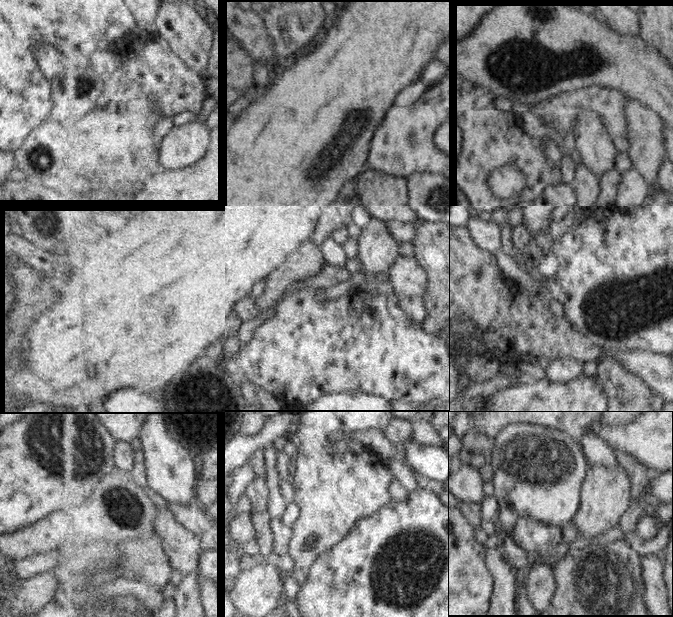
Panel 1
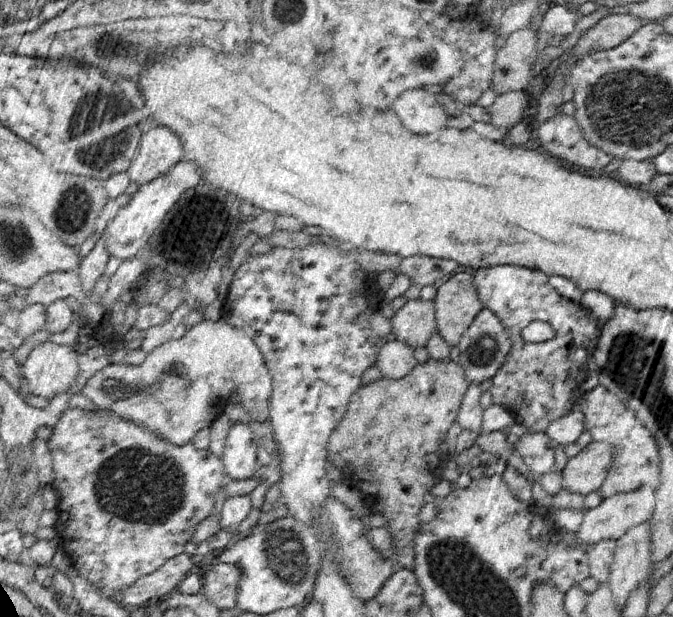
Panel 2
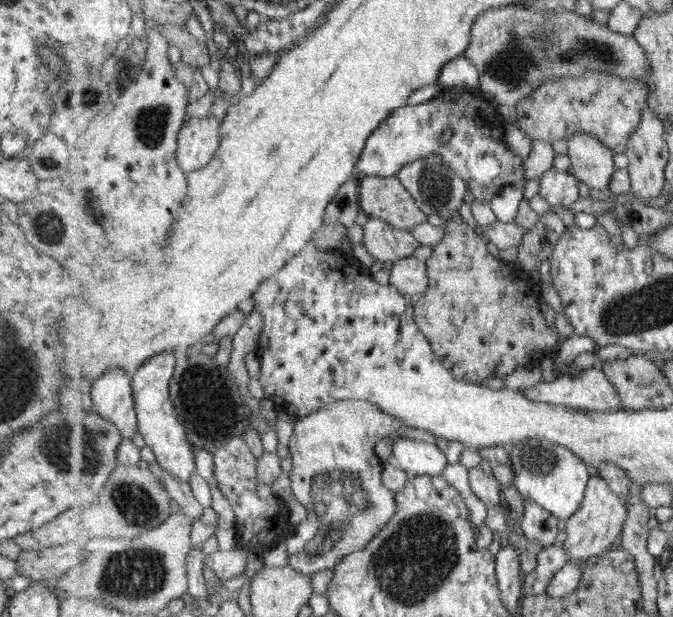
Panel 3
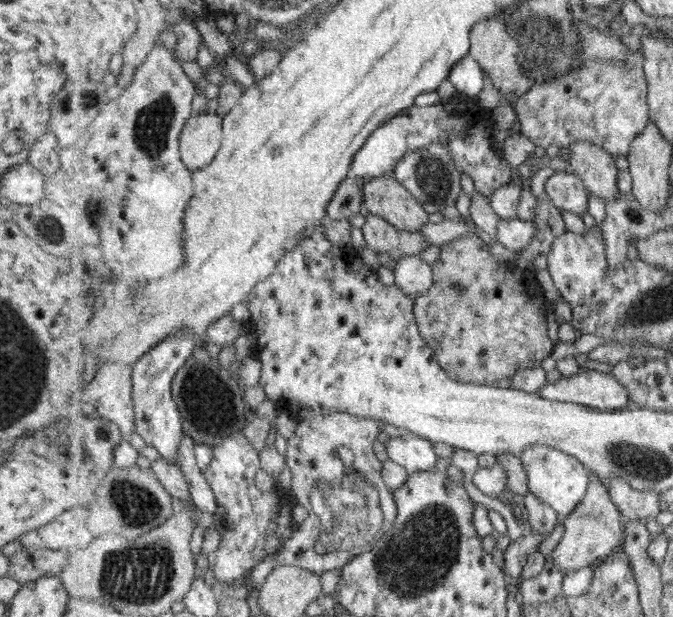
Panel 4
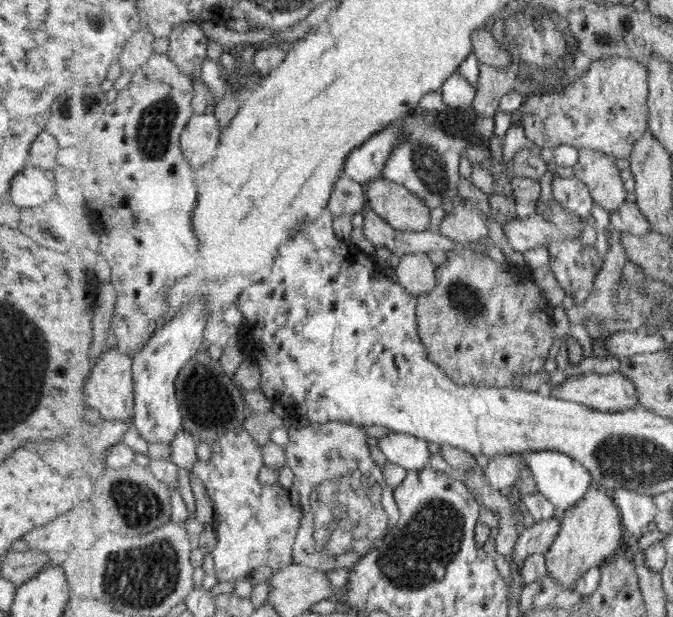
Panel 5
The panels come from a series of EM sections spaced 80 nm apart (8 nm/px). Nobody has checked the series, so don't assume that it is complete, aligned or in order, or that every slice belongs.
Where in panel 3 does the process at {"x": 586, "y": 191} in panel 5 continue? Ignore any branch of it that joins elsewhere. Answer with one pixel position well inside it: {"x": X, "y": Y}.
{"x": 558, "y": 188}

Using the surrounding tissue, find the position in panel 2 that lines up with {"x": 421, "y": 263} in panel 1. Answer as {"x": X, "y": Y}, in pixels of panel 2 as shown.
{"x": 412, "y": 366}

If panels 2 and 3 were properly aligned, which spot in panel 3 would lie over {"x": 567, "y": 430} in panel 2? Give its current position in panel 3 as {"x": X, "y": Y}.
{"x": 545, "y": 153}

